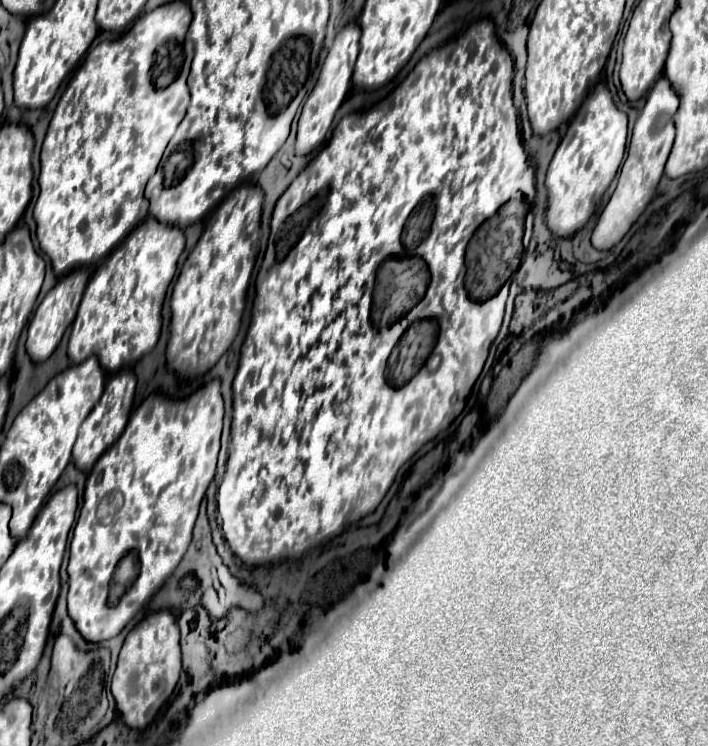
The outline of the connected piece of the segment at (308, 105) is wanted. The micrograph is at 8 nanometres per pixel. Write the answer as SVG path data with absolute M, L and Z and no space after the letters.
M349 22L343 30L337 32L333 46L327 52L327 58L321 66L319 78L315 88L309 92L303 110L301 110L301 118L299 118L299 128L297 128L297 144L295 144L295 152L297 154L309 154L313 152L327 136L327 130L333 122L333 116L337 112L337 108L341 106L347 90L349 90L349 82L351 82L351 74L353 74L353 66L359 54L359 36L361 36L361 28L357 26L357 22Z

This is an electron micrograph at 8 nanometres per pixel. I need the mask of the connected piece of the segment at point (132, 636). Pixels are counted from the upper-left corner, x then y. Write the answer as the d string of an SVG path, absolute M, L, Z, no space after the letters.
M159 610L143 618L125 638L117 670L113 674L111 692L121 712L123 722L129 728L145 728L159 706L171 696L181 672L181 650L179 650L179 626L169 610Z

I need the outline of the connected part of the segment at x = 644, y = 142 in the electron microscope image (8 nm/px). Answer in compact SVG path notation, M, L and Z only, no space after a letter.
M661 76L655 82L655 86L649 90L647 102L645 102L645 106L643 106L643 110L641 110L641 114L635 122L631 146L629 146L629 152L627 152L627 160L621 166L617 188L615 188L611 200L607 202L607 206L603 208L603 212L597 220L597 226L593 228L591 242L593 242L595 248L607 250L607 248L615 246L627 234L627 230L639 218L639 214L645 210L645 206L651 202L651 198L655 194L655 188L657 188L657 182L663 176L663 168L665 168L665 162L667 162L667 156L671 152L673 138L675 138L675 124L667 122L665 126L657 126L657 120L663 114L673 116L677 112L679 104L681 104L679 94L671 86L671 82L665 76Z

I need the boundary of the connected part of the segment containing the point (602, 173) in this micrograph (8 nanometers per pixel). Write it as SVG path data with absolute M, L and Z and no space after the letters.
M597 84L585 98L549 164L545 186L549 190L547 226L555 236L573 236L585 226L595 208L595 194L601 198L615 178L627 142L627 114L617 110L605 84Z

